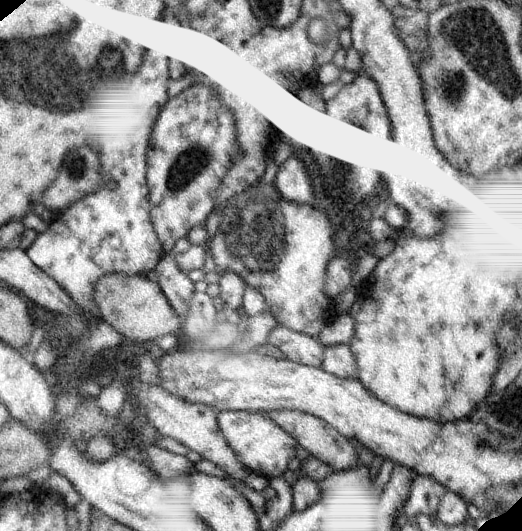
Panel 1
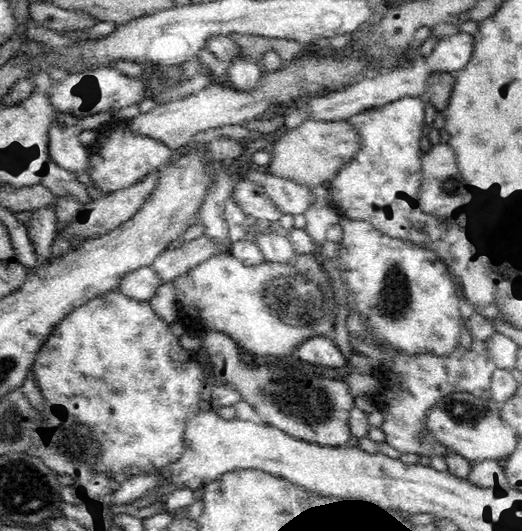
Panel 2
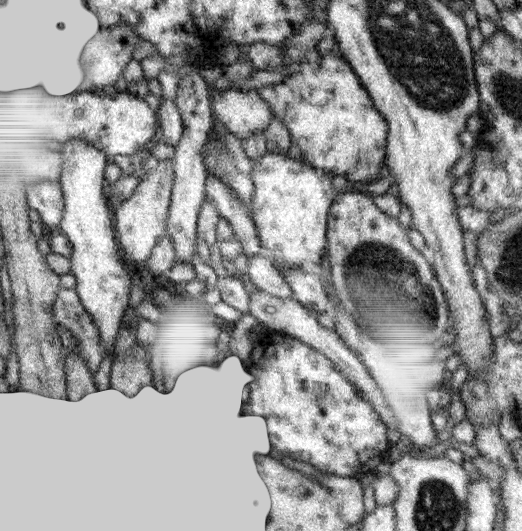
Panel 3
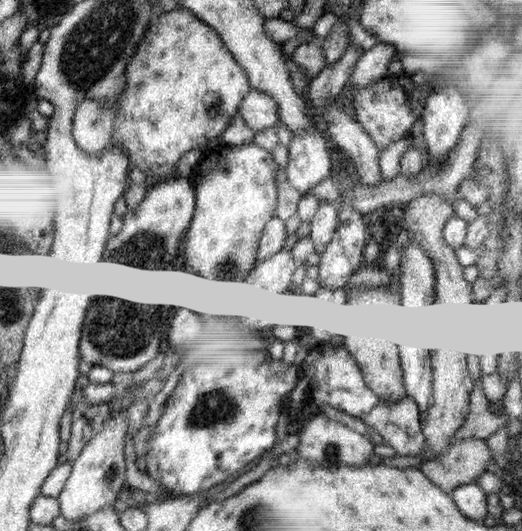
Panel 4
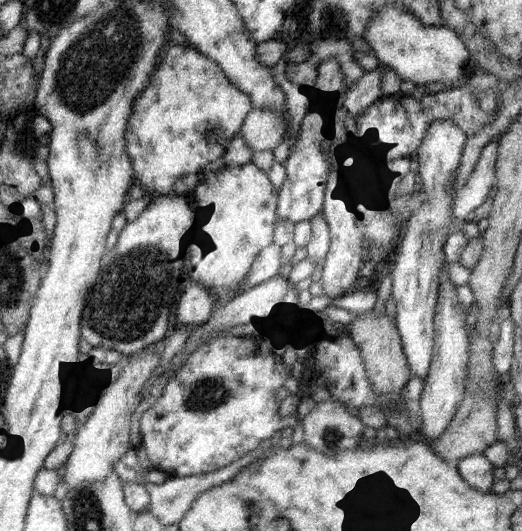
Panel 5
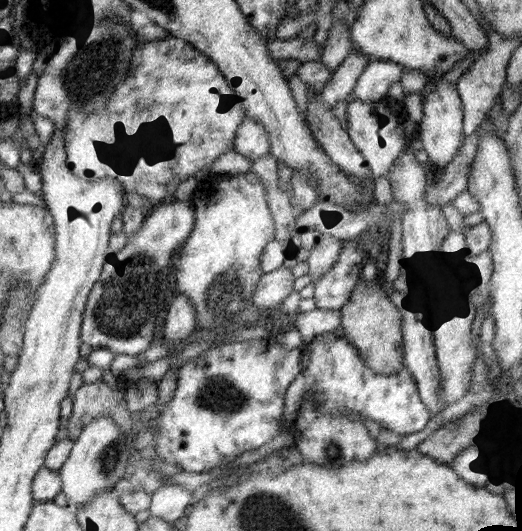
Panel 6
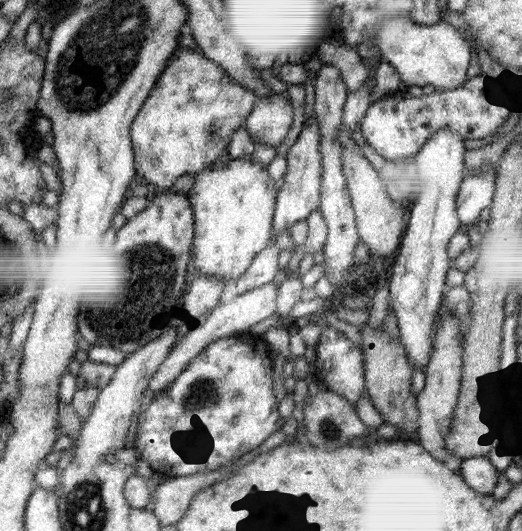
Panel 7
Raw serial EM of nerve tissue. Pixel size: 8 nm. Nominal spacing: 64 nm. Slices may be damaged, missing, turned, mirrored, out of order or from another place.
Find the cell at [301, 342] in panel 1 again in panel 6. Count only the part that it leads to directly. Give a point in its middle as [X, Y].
[280, 205]

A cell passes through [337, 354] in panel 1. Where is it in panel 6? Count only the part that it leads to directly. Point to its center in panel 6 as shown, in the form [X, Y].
[253, 143]

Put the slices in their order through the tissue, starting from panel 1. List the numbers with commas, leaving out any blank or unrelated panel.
1, 2, 6, 4, 5, 7, 3

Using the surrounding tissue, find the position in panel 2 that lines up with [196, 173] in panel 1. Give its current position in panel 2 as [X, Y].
[385, 286]

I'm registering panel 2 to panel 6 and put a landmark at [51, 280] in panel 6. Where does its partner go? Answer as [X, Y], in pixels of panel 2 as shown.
[282, 475]

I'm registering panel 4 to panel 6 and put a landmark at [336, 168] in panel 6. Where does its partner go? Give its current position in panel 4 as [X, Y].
[338, 144]

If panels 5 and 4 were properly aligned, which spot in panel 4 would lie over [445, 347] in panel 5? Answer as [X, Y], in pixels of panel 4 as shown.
[443, 372]

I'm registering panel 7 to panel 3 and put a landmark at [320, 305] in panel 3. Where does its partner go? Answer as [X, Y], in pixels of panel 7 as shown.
[201, 305]

